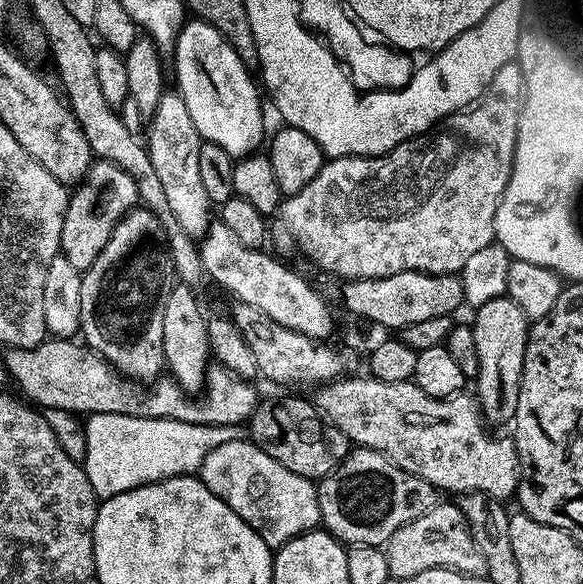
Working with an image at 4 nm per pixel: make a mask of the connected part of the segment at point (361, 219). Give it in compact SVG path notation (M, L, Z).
M514 62L502 67L501 75L497 76L496 83L489 90L481 104L465 107L446 120L441 121L436 128L423 136L414 136L412 140L404 140L397 148L384 154L337 154L326 159L319 174L299 190L299 194L282 199L279 209L281 224L285 232L301 247L301 252L309 260L314 260L321 268L341 276L342 281L379 279L387 275L399 274L401 271L417 271L428 273L460 273L467 258L478 253L483 247L494 243L495 214L501 199L505 194L505 187L511 178L513 170L513 155L517 150L517 127L521 121L522 100L525 93L525 79L521 65Z

